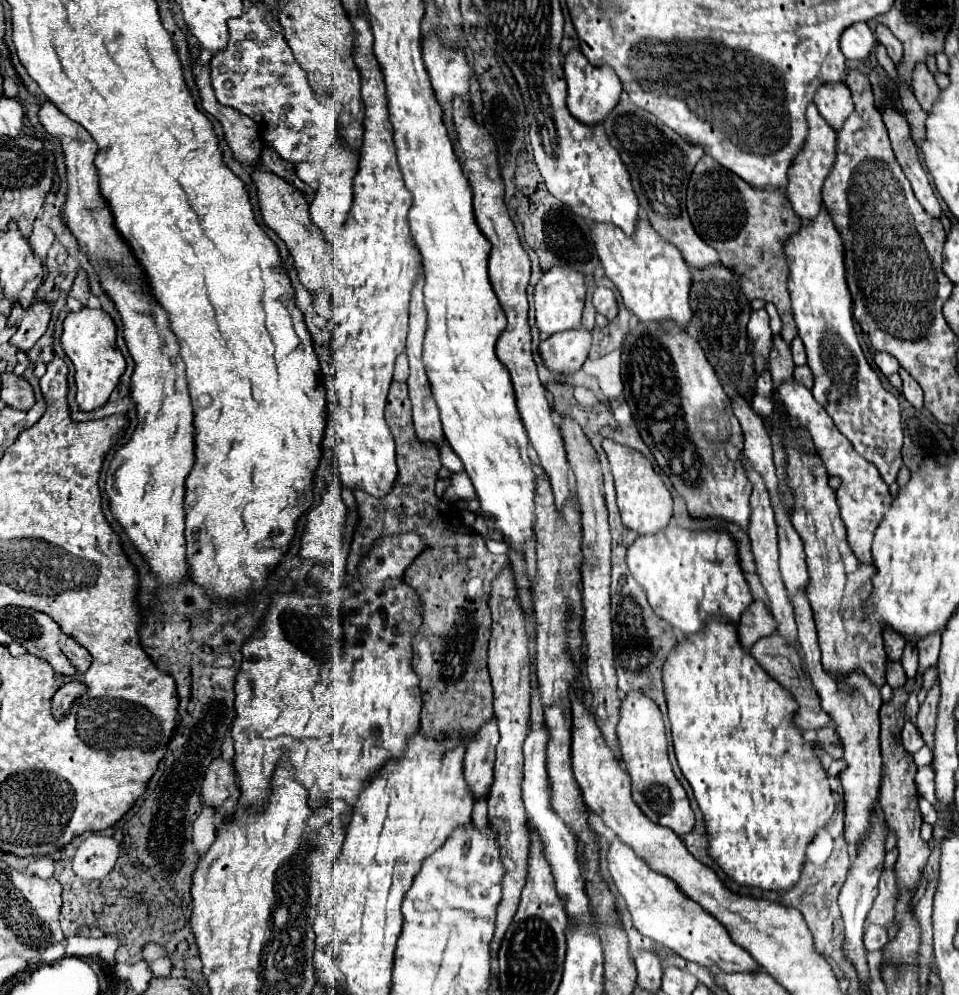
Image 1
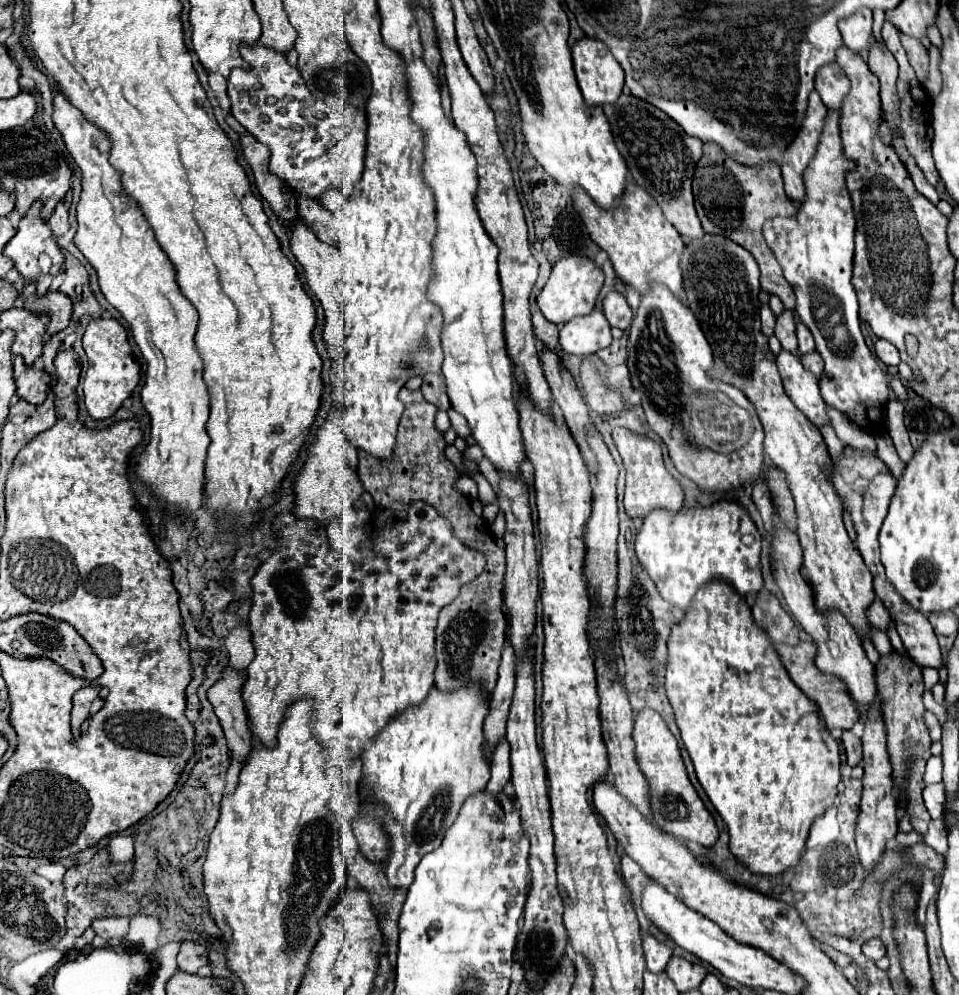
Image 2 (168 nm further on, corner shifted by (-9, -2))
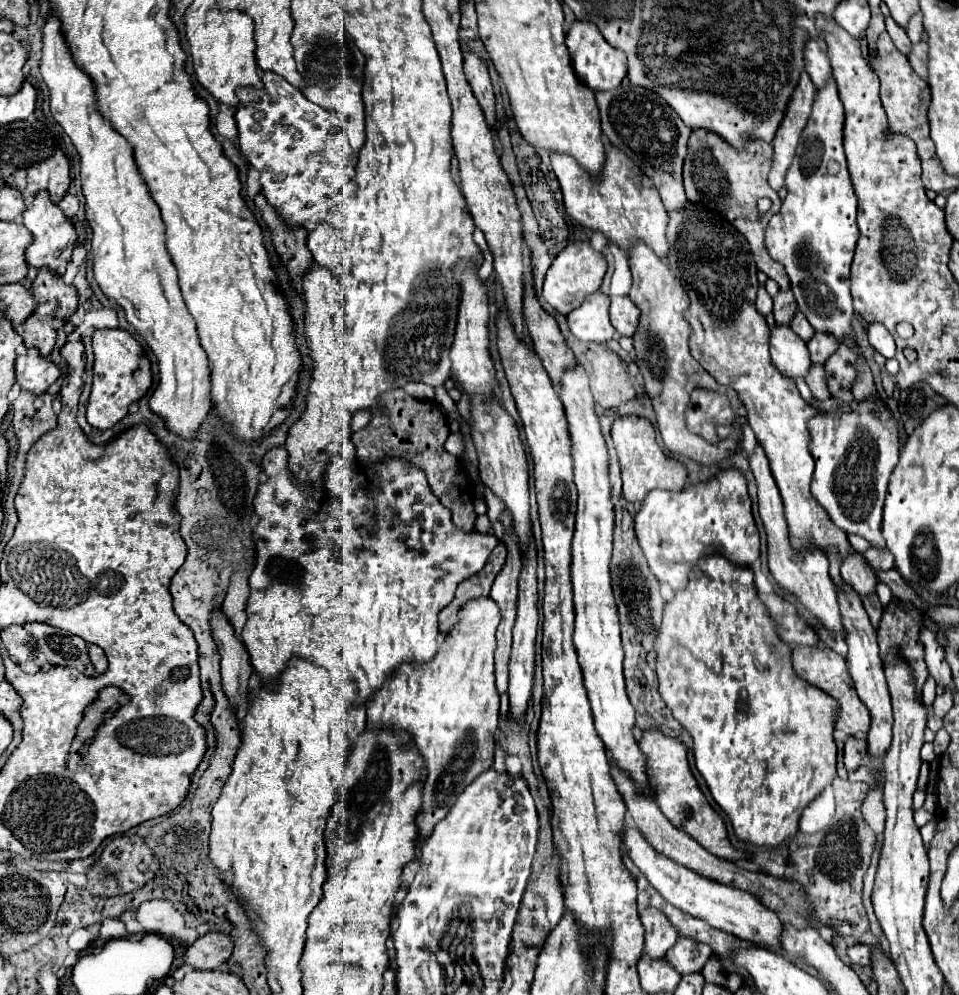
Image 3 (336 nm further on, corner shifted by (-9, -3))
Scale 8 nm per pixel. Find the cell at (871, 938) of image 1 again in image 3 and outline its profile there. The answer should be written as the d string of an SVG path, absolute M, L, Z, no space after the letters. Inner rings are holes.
M857 944L857 946L847 948L847 956L853 964L859 964L859 966L869 966L871 964L871 950L869 950L867 944Z

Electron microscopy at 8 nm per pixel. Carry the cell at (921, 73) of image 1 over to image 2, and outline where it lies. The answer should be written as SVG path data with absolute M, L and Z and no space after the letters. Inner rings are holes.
M901 33L901 43L907 51L907 57L909 57L909 63L913 67L913 71L917 73L917 79L921 85L927 83L927 71L929 71L929 55L927 55L927 49L921 45L921 41L913 39L913 37L907 37Z

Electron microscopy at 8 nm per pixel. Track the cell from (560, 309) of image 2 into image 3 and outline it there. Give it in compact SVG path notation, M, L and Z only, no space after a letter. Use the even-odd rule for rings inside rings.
M571 242L557 254L557 258L547 270L543 284L543 300L551 304L559 314L567 316L583 302L587 294L595 292L601 286L605 272L607 272L607 260L603 258L601 252L593 250L589 242Z

